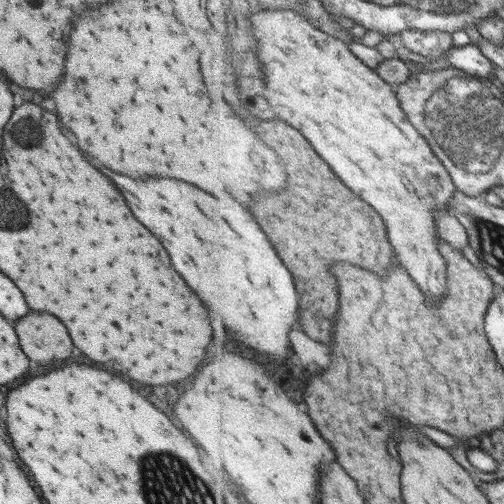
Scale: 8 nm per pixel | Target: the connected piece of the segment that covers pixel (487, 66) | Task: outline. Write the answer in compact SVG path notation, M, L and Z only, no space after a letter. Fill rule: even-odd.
M478 45L452 47L445 59L449 60L453 67L460 68L474 76L496 76L494 73L496 64L481 51Z

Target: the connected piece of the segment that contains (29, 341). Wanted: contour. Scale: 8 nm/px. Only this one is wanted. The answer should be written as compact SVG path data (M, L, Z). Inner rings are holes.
M28 312L24 318L16 320L16 334L20 338L22 352L42 364L62 362L72 356L72 340L66 326L44 312Z

